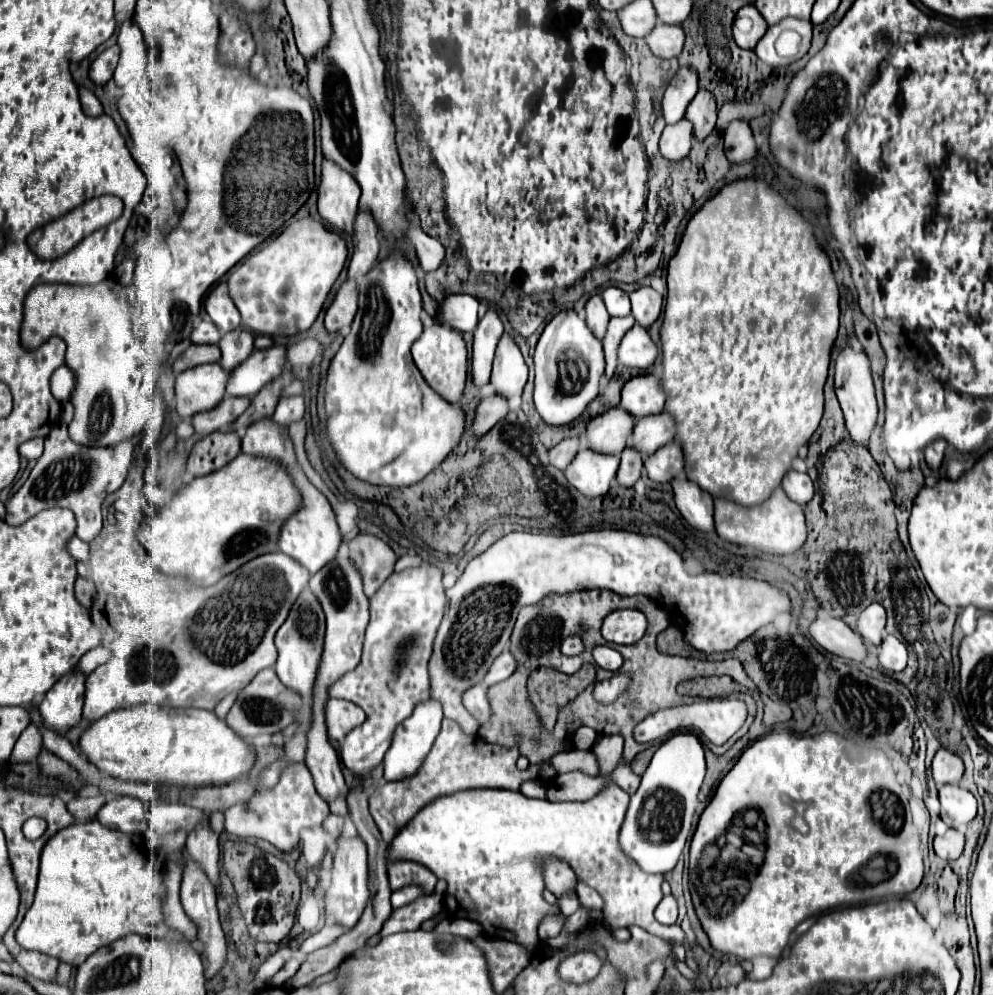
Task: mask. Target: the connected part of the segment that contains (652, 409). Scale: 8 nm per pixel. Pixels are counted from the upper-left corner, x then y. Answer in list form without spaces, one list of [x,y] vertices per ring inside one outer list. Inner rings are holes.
[[[637,375],[625,383],[621,393],[621,407],[639,419],[661,413],[665,399],[667,397],[661,381],[655,375]]]

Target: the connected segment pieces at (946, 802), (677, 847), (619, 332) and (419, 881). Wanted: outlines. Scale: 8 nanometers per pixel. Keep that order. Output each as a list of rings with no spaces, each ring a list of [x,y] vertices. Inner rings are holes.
[[[943,785],[939,789],[939,801],[941,801],[941,819],[953,827],[963,831],[969,821],[977,815],[977,801],[975,797],[957,785]]]
[[[673,735],[655,751],[647,771],[641,777],[637,793],[631,795],[627,815],[619,831],[621,851],[625,851],[627,859],[649,873],[667,873],[677,865],[691,833],[693,813],[699,805],[697,793],[701,789],[703,777],[705,757],[703,747],[695,735]]]
[[[629,315],[629,317],[613,317],[609,321],[609,329],[607,329],[607,335],[603,339],[603,349],[605,349],[605,361],[607,361],[607,367],[605,367],[605,377],[611,379],[613,373],[615,373],[615,367],[617,367],[617,347],[623,339],[623,335],[635,325],[635,319]]]
[[[411,861],[389,863],[387,873],[389,873],[391,891],[399,891],[403,887],[417,885],[417,887],[421,887],[423,893],[429,895],[429,893],[433,893],[435,883],[437,883],[437,877],[427,867],[423,867],[419,863],[411,863]]]

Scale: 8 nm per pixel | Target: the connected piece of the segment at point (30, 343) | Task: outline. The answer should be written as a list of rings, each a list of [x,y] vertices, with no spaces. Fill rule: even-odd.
[[[105,279],[97,285],[65,285],[65,283],[41,283],[25,297],[25,317],[21,325],[21,345],[25,349],[41,347],[45,339],[59,335],[67,343],[65,365],[75,371],[75,389],[71,403],[75,407],[73,421],[69,423],[69,435],[75,443],[87,447],[117,445],[133,435],[139,435],[153,413],[153,395],[157,387],[155,361],[143,349],[143,319],[135,309],[135,291],[115,279]]]

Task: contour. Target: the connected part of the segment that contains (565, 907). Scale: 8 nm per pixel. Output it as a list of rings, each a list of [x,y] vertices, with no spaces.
[[[567,891],[567,895],[561,895],[557,905],[559,905],[559,909],[561,909],[561,913],[565,917],[573,915],[573,911],[579,909],[579,895],[577,895],[577,891]]]

